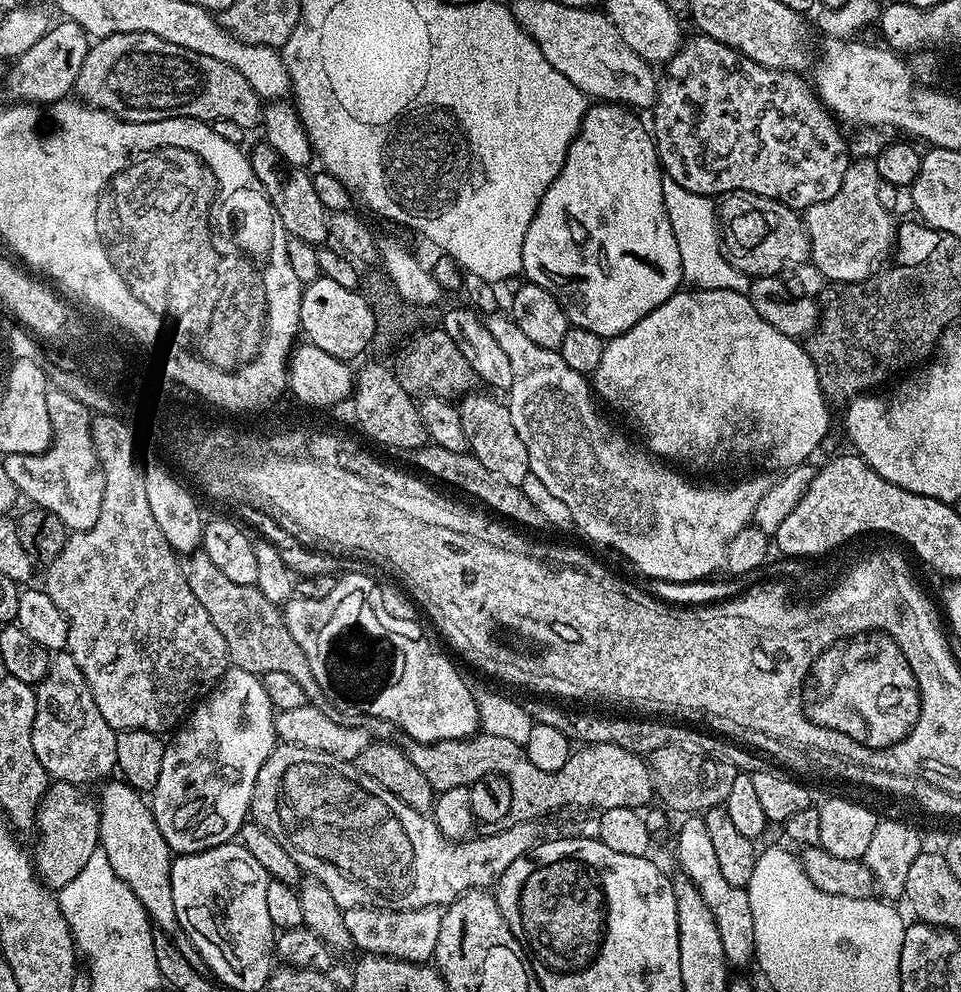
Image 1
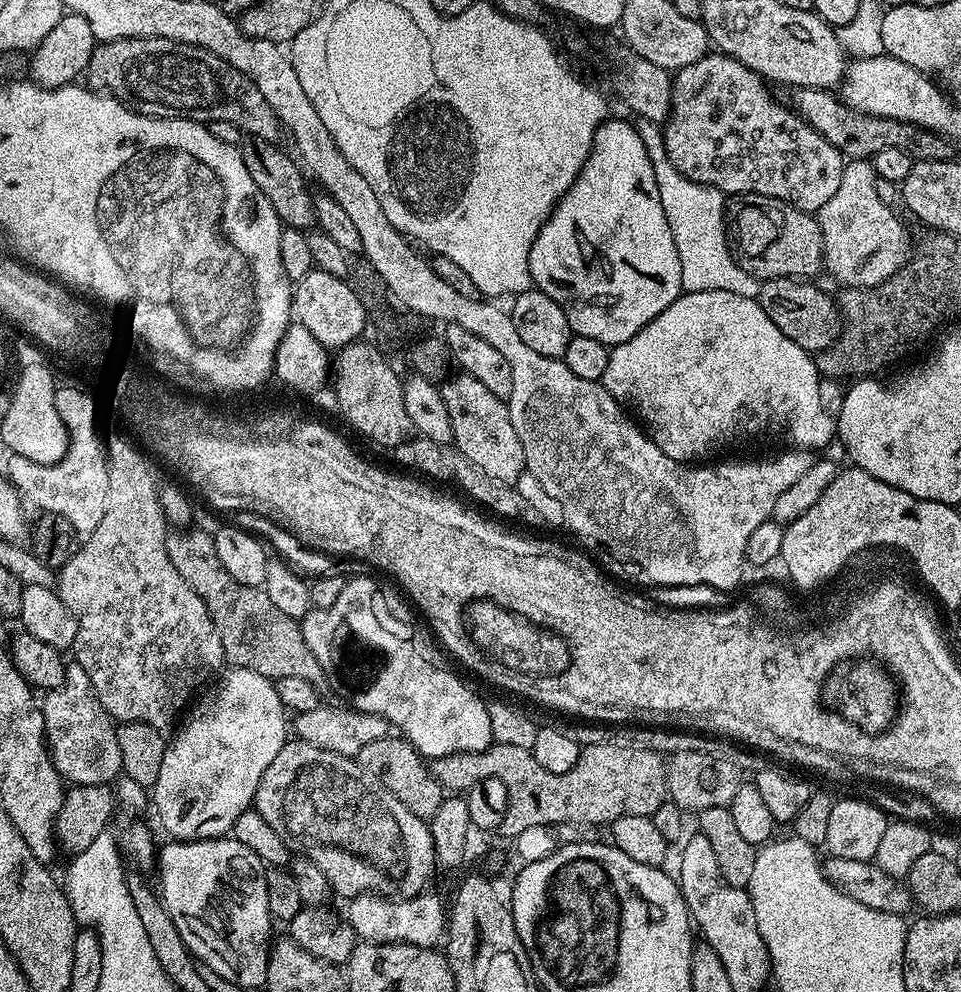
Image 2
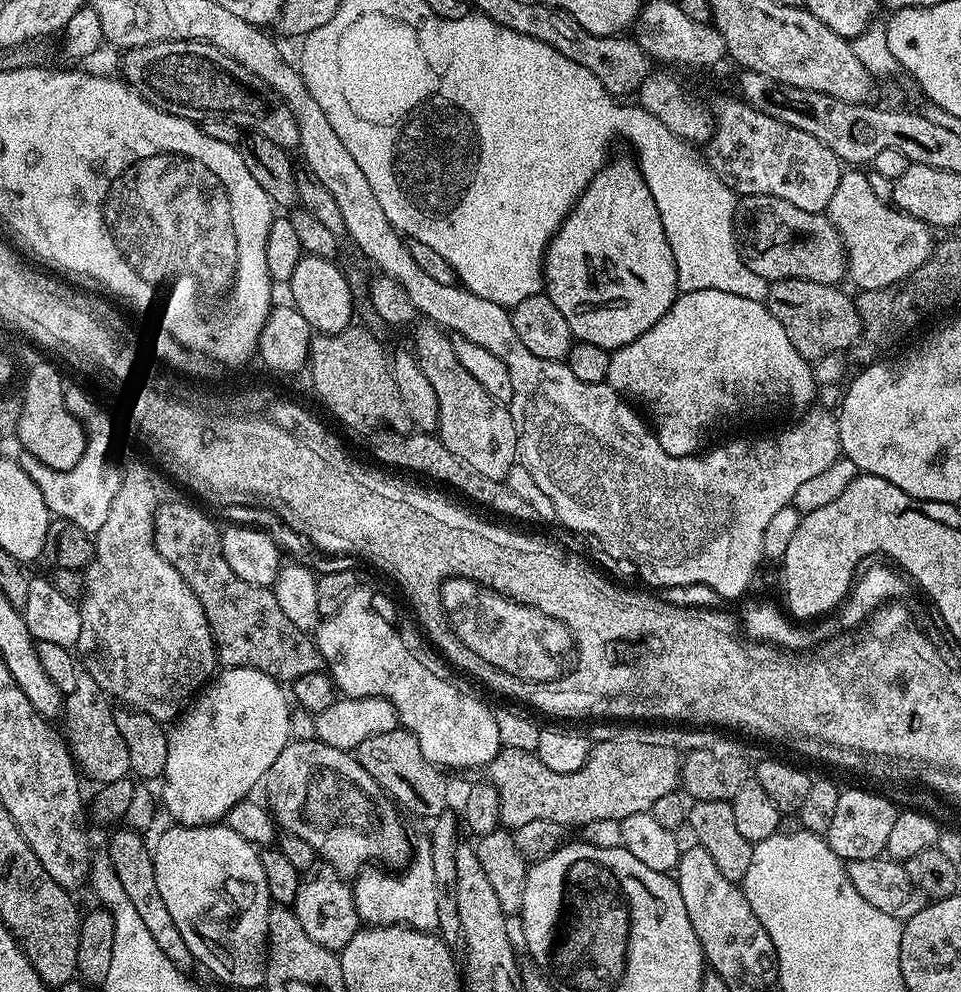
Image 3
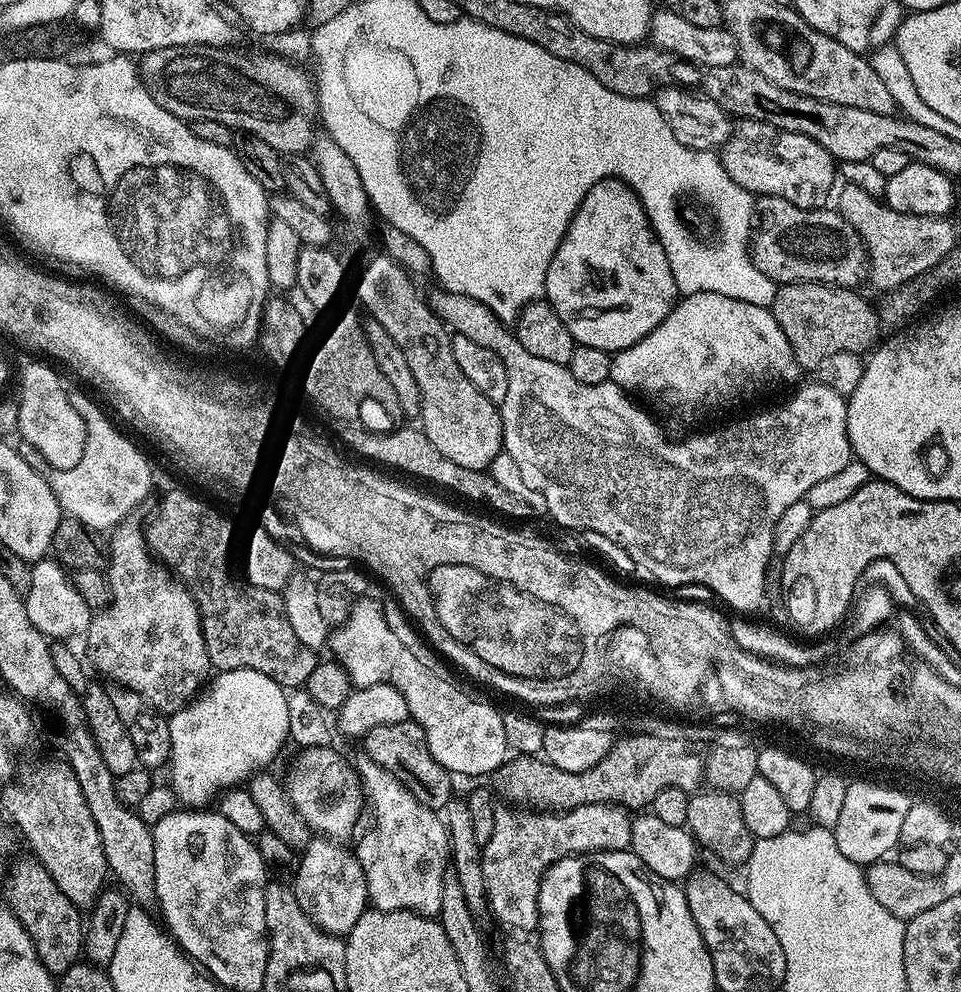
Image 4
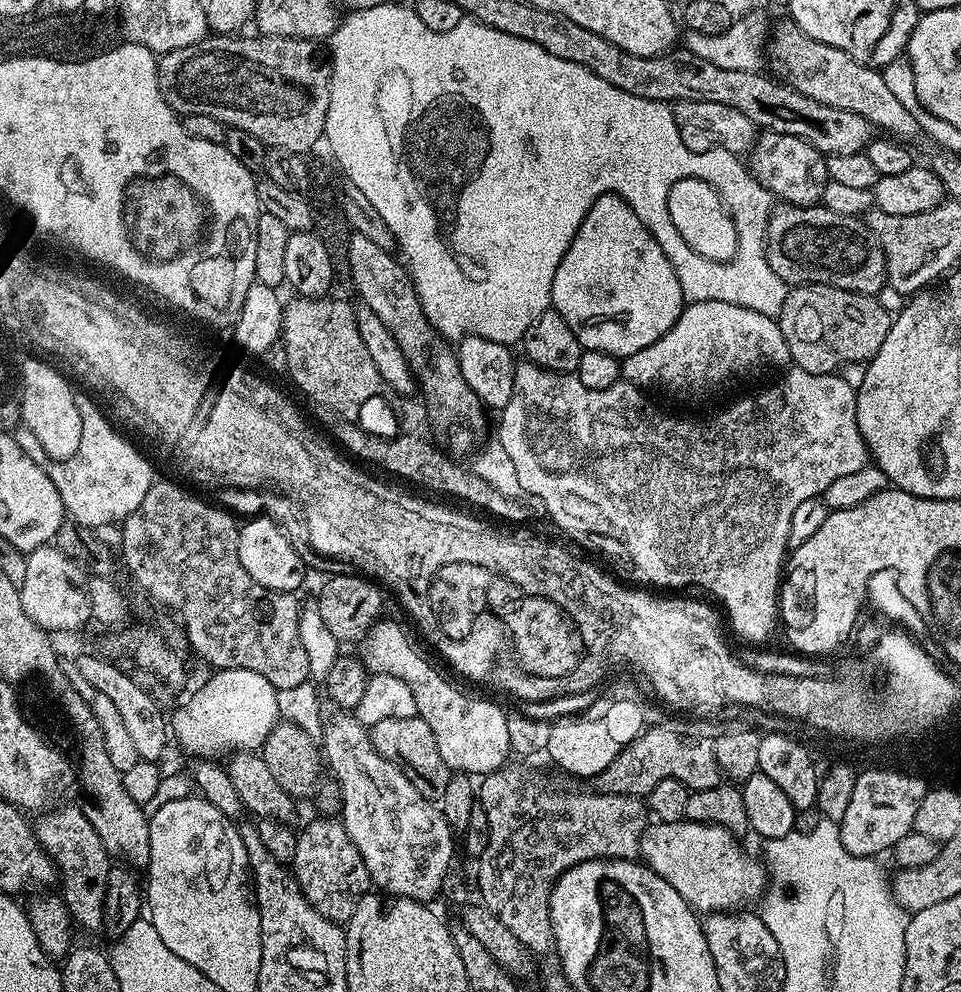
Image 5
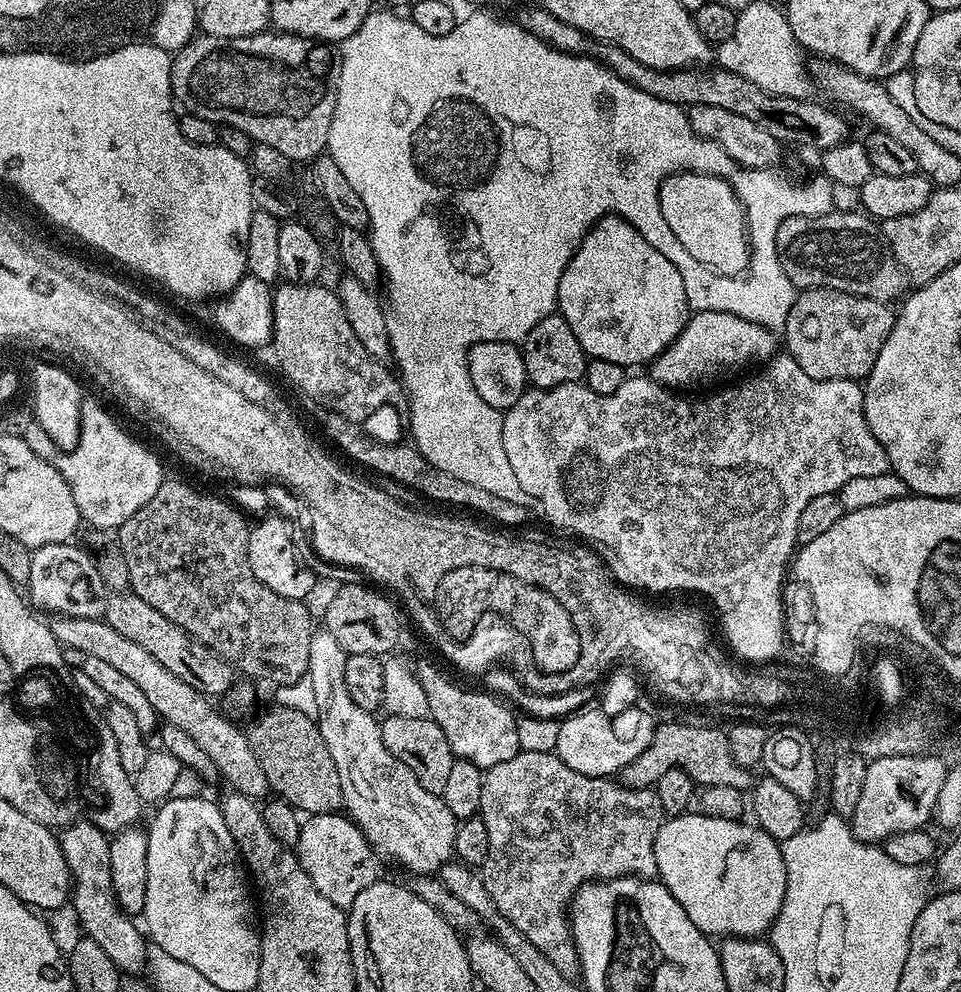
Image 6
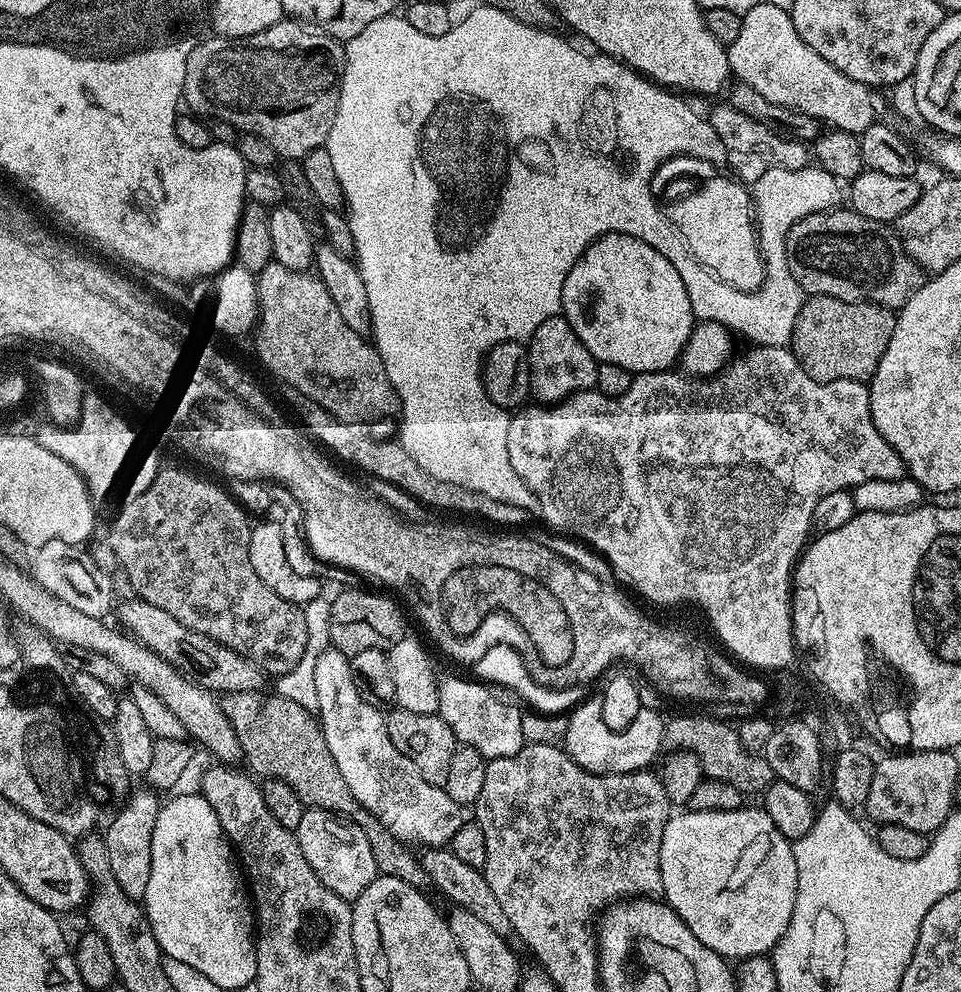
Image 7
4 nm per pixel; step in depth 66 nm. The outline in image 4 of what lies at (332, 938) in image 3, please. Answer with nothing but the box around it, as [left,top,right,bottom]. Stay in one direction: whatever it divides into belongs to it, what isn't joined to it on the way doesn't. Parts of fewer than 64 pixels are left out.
[290,837,370,937]

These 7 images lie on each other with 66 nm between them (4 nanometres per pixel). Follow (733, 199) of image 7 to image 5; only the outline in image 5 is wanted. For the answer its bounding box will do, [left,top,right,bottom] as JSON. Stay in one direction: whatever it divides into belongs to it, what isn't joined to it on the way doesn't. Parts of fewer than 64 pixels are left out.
[667,179,737,262]

